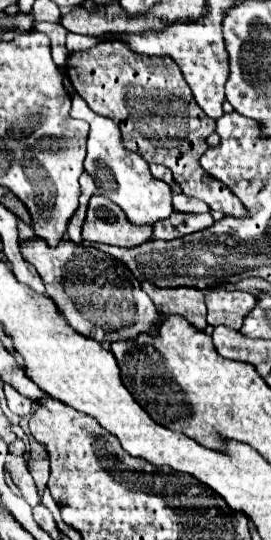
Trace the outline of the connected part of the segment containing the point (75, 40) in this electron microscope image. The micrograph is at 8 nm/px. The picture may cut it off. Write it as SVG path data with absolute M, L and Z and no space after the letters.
M67 33L67 49L69 53L73 51L83 51L83 49L89 49L97 43L101 43L103 39L99 37L91 37L91 35L75 35L75 33Z

